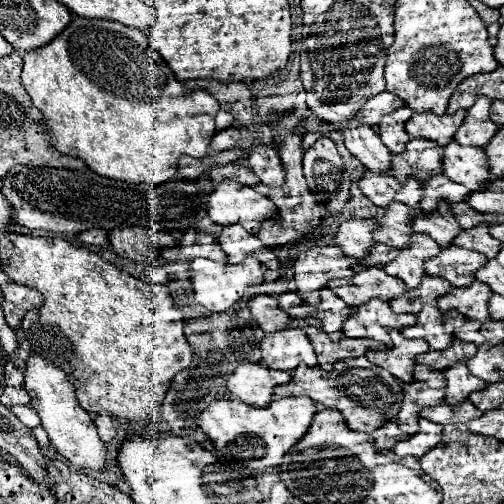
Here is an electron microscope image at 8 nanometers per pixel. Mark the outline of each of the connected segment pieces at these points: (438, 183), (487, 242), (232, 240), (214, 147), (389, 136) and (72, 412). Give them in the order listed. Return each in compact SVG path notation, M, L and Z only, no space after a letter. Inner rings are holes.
M434 174L428 180L422 180L422 200L420 200L420 210L422 212L432 212L432 208L438 206L438 200L446 200L446 202L462 202L468 198L468 188L464 188L462 184L456 184L452 180L448 180L444 174Z
M478 224L478 226L468 228L468 230L460 230L460 234L452 242L460 248L482 252L486 258L496 256L496 252L500 250L500 244L502 244L500 240L490 236L488 226L484 226L484 224Z
M232 224L232 226L226 226L218 238L222 250L226 252L228 256L228 262L232 264L238 264L242 262L246 256L250 254L262 254L266 248L262 246L262 242L254 236L254 234L248 234L244 228L240 228L238 224Z
M226 128L214 134L212 142L210 142L210 150L212 152L222 152L228 148L234 148L238 142L238 128Z
M398 108L390 114L386 114L380 122L380 138L386 144L390 152L402 152L404 144L410 140L410 136L404 130L404 122L412 116L410 108Z
M30 354L24 368L24 388L32 398L32 406L38 412L44 430L48 432L50 444L76 468L102 470L106 462L106 448L100 440L90 414L78 404L72 386L68 386L66 374L40 354Z

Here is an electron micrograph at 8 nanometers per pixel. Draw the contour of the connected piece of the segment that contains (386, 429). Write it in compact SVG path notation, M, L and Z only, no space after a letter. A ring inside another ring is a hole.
M388 420L386 424L382 424L370 436L374 438L374 448L376 450L390 450L400 438L406 438L406 434L400 432L400 428L396 426L394 420Z

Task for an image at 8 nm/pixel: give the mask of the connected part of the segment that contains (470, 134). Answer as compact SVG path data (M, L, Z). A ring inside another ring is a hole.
M478 96L476 102L474 102L474 106L468 108L464 122L460 124L460 128L454 134L454 140L458 144L464 144L464 146L480 146L482 148L496 134L496 128L498 126L488 116L490 102L492 100L488 100L484 96Z

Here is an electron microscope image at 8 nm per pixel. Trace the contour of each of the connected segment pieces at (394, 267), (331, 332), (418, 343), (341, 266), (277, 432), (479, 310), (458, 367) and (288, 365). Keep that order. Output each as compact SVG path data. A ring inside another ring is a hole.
M414 232L414 236L410 236L410 246L400 248L398 256L384 264L384 272L404 280L408 288L416 288L420 276L424 276L424 260L436 256L436 252L440 252L440 246L428 234Z
M324 312L322 314L322 330L330 336L330 340L340 340L344 338L342 334L342 318L338 314L332 314L332 312Z
M398 334L398 342L392 348L384 350L384 368L396 376L398 380L412 380L412 366L414 366L414 356L420 352L426 352L428 344L424 340L406 340L404 336Z
M334 245L314 246L300 252L293 265L294 282L298 284L300 298L308 305L318 305L319 291L334 278L352 277L355 274L353 265L354 258L346 256Z
M236 398L232 400L214 400L210 402L210 406L206 410L202 410L198 416L196 416L196 424L208 434L208 438L214 442L216 450L222 450L226 448L228 444L232 444L232 440L236 440L238 436L240 438L254 438L256 434L256 440L260 438L262 442L266 442L264 446L268 448L270 446L270 452L262 458L248 458L248 460L232 460L232 462L238 462L240 466L246 466L254 472L262 472L264 468L270 468L270 466L278 466L280 464L280 458L292 448L292 444L296 444L296 440L300 440L300 436L304 436L304 432L308 430L308 424L312 422L312 416L316 414L318 406L314 400L310 398L278 398L278 400L272 400L266 408L252 408Z
M474 282L468 288L452 286L446 294L438 296L438 308L442 310L458 310L466 318L472 320L490 320L488 316L488 296L492 290L484 282Z
M456 362L450 368L442 370L444 378L446 378L446 388L444 388L444 402L446 404L458 404L460 400L468 398L468 392L480 390L484 388L484 380L472 376L472 372L468 372L468 366L464 362Z
M284 328L280 332L264 336L260 342L260 364L272 370L292 370L298 364L316 366L316 354L302 328Z

